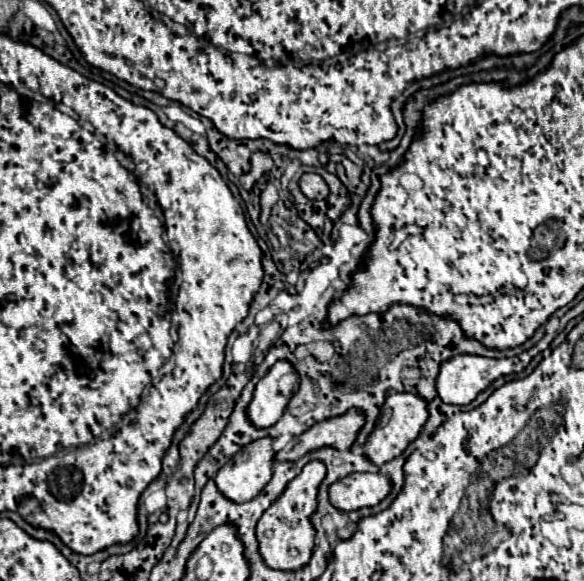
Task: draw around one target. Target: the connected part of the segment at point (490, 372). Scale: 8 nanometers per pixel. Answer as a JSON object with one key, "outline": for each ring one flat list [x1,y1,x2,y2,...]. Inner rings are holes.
{"outline":[[546,336,542,338,536,346,532,346,530,350,522,352,520,356,512,356,512,358,502,358,502,360,494,360,494,358,480,358,480,356,470,356,470,354,464,354,464,356,454,356,446,362,442,362,440,366,440,374,438,374,438,382,436,382,436,390,438,390,438,396,442,398,442,402,446,404,470,404,478,392,482,392,490,382,494,382,496,378,504,376,504,374,512,374,512,372,522,372,528,362,542,350,548,348,548,344,552,342,552,336]]}

